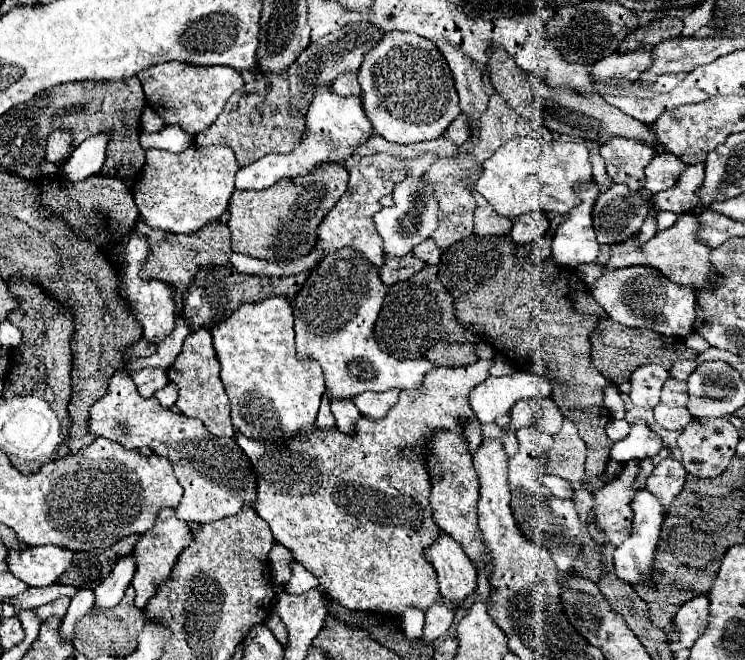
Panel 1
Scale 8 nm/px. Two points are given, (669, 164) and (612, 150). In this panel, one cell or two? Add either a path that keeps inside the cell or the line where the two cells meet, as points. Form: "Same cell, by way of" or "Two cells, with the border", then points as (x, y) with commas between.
Two cells, with the border (643, 187), (643, 181), (645, 181), (645, 176), (643, 173), (644, 168), (646, 167), (646, 164), (650, 162), (652, 158), (654, 158), (655, 153)

